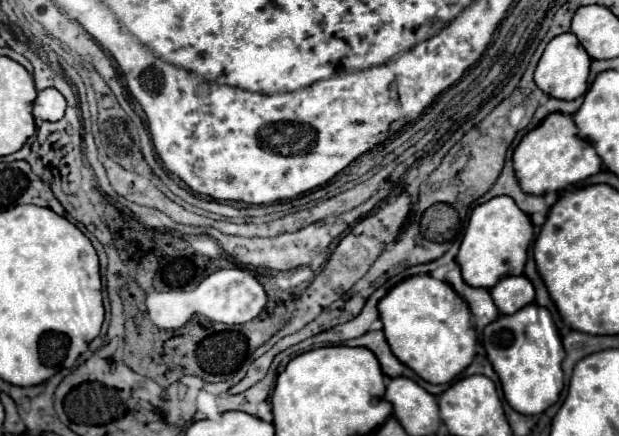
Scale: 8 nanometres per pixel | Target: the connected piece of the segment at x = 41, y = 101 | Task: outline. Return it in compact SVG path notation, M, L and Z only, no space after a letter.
M43 89L37 93L35 105L33 105L33 117L43 121L59 121L65 115L67 101L57 93L57 89Z

